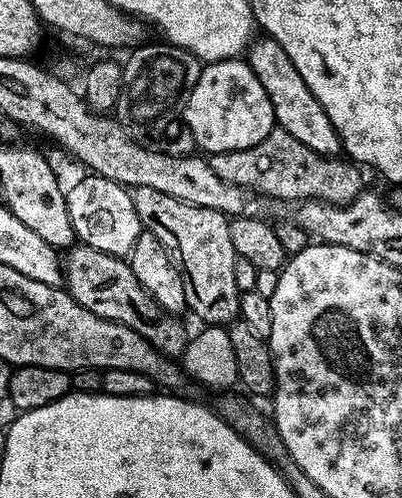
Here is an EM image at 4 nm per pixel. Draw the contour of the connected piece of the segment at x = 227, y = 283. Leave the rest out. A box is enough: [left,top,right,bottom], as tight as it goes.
[132,188,242,327]

